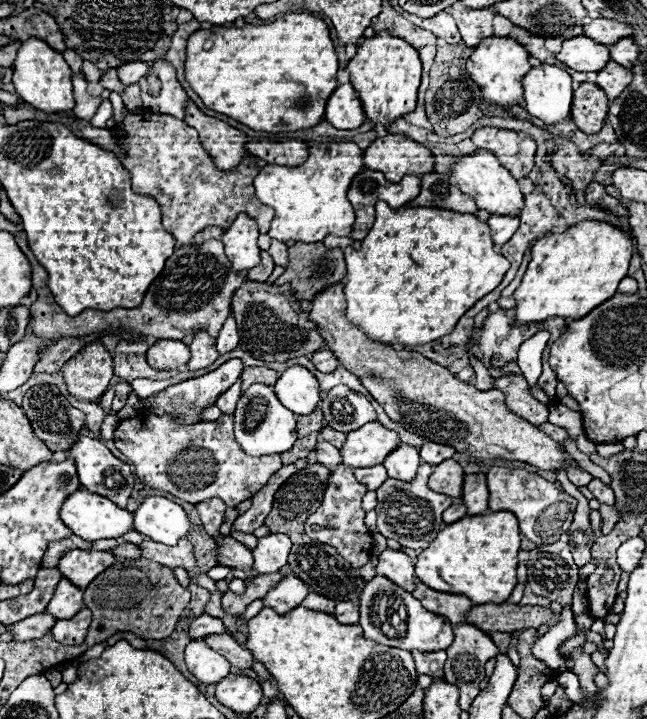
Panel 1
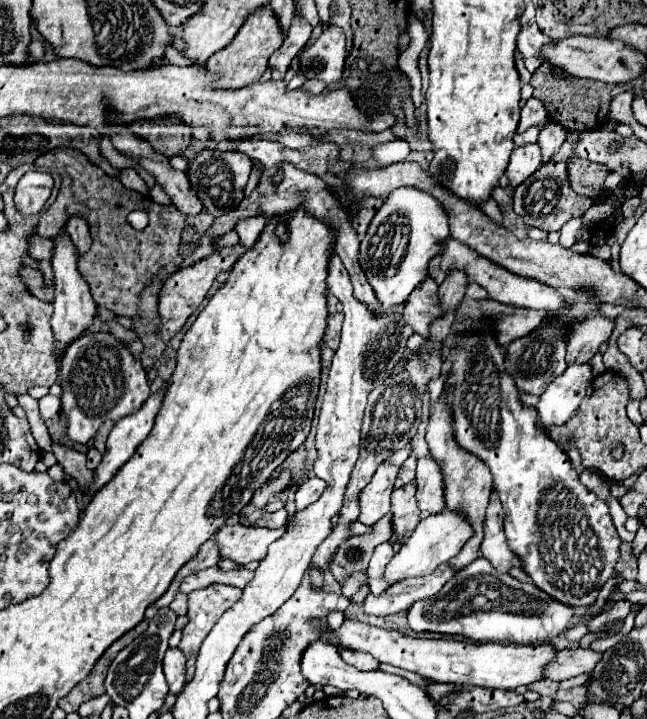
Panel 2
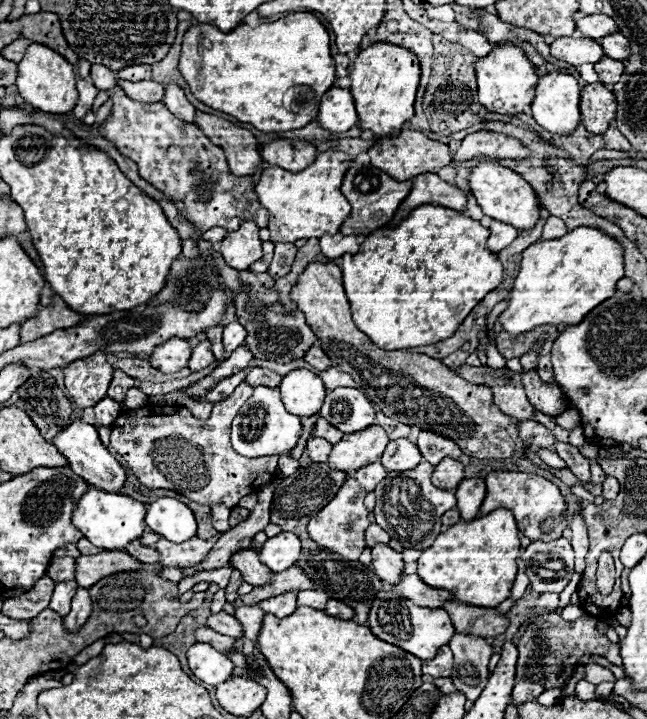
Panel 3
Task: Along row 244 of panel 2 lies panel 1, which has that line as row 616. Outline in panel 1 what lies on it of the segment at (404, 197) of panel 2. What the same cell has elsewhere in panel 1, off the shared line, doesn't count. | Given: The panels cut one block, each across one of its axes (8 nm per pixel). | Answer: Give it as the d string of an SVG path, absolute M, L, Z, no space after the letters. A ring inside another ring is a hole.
M376 574L360 594L360 626L364 628L364 638L404 650L436 652L446 650L454 640L452 624L444 616L424 610L420 600L380 574Z

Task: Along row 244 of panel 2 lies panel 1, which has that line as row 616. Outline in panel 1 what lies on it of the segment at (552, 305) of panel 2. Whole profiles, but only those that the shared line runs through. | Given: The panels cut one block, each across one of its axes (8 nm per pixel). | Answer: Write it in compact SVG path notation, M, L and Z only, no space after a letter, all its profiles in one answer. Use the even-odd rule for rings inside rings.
M422 582L416 584L416 590L412 592L412 596L418 598L426 610L430 610L434 614L440 614L440 616L446 616L452 626L462 624L464 622L464 614L468 614L468 610L474 606L464 596L436 592L436 590L424 586Z

